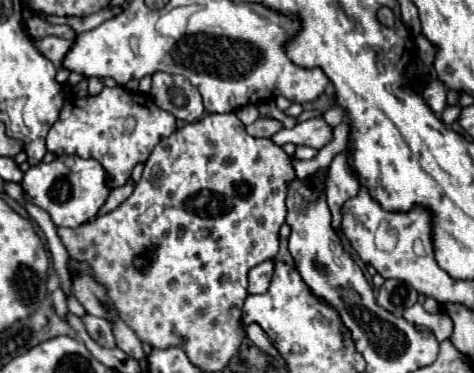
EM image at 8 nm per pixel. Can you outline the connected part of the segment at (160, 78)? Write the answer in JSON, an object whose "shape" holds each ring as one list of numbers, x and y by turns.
{"shape":[[155,72,151,78,151,96,161,110,171,112,185,122,195,122,203,116,205,108,199,90,187,78,167,72]]}

